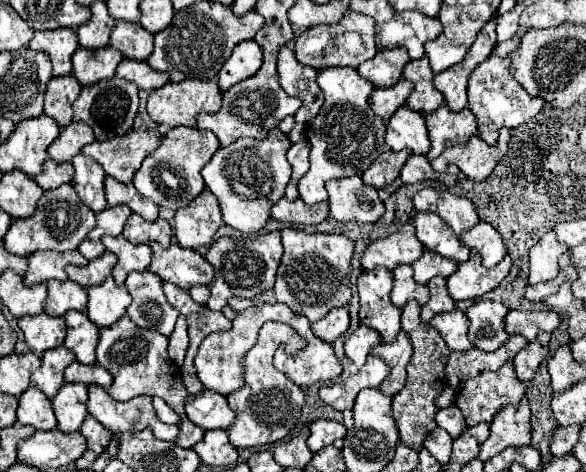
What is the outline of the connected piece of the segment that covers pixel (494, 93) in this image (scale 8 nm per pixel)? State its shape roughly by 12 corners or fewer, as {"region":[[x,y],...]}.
{"region":[[515,35],[469,77],[469,109],[479,137],[497,145],[499,129],[515,129],[541,113],[511,77]]}

